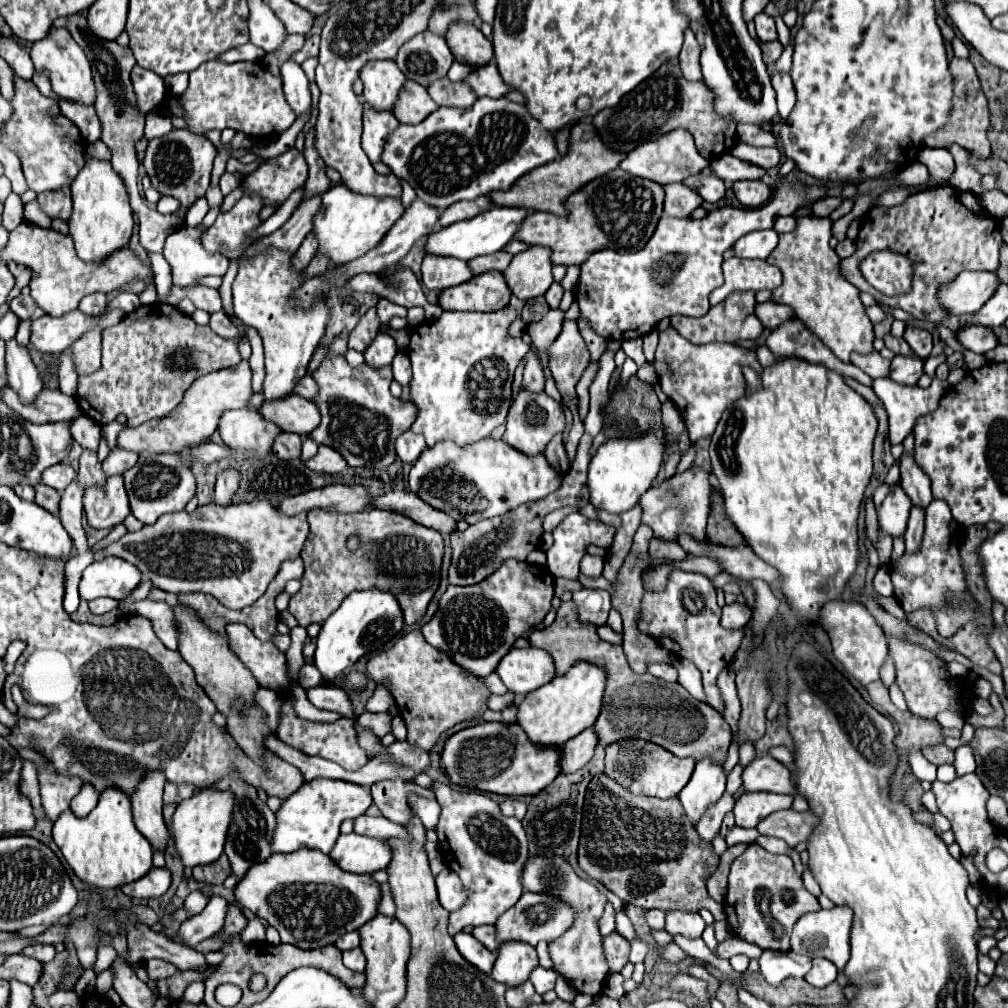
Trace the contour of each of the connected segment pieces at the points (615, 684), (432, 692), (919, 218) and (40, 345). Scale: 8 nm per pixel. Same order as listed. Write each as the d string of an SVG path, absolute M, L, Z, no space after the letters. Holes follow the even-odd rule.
M562 602L556 620L544 630L532 630L529 643L552 654L558 674L564 674L578 658L596 662L608 670L608 688L604 694L602 712L594 724L600 744L610 744L622 738L644 738L662 744L678 758L712 758L720 766L726 762L732 740L732 730L726 720L720 718L720 714L706 702L692 698L680 684L656 680L652 674L634 674L620 644L604 642L598 638L596 626L580 624L576 620L574 602Z
M410 630L402 634L392 648L372 656L366 664L366 674L376 684L388 688L396 700L398 714L408 726L408 742L430 752L440 736L454 724L482 716L486 710L486 698L490 692L480 682L460 666L452 664L446 654L432 648L420 630Z
M942 184L912 194L902 206L868 210L862 220L858 238L854 240L856 252L840 262L840 272L858 290L872 294L878 304L902 308L922 322L940 324L950 314L948 310L944 310L944 306L940 306L940 300L936 298L938 288L952 282L952 278L956 278L962 270L998 270L1002 242L1004 240L1000 238L1000 220L984 210L976 194ZM884 248L912 256L916 274L912 290L908 294L888 298L872 288L860 274L858 264L864 260L864 256Z
M120 308L106 310L102 312L102 316L88 316L80 310L74 310L60 318L38 318L30 326L30 344L38 352L60 354L64 348L72 346L72 342L82 338L88 330L114 326L122 318L124 312Z

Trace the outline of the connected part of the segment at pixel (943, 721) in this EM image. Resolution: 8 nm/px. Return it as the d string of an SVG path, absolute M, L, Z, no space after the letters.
M952 712L938 714L938 724L942 726L942 730L962 730L964 728L964 720L954 716Z

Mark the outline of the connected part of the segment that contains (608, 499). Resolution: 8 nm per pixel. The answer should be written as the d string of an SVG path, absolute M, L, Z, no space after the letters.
M650 432L642 438L608 440L592 456L588 466L588 490L590 502L596 510L606 510L610 514L622 514L634 508L640 496L652 486L664 454L664 436Z

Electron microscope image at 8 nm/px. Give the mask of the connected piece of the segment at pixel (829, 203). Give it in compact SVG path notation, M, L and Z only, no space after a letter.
M830 196L820 198L820 200L816 200L816 202L812 204L812 214L818 216L818 218L830 216L830 212L832 212L834 208L838 208L840 202L842 202L842 198L830 198Z

